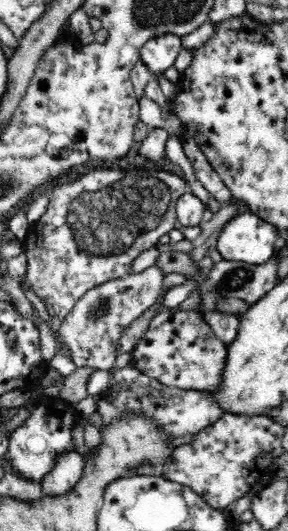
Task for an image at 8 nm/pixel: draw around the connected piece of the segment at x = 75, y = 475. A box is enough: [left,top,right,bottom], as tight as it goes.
[41,452,85,496]

